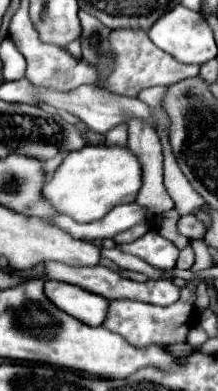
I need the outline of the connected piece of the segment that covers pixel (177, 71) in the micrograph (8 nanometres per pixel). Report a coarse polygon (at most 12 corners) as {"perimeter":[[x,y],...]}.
{"perimeter":[[141,28],[111,32],[115,68],[105,88],[135,98],[199,74]]}

